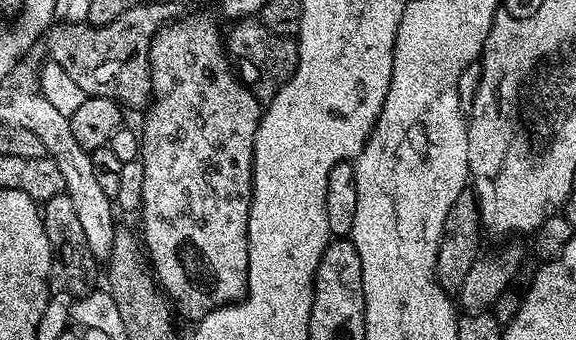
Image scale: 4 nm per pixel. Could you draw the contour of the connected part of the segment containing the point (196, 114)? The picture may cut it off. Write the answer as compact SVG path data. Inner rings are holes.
M186 16L165 25L153 37L148 51L148 73L151 76L152 97L144 112L148 112L144 116L144 129L139 129L138 132L139 160L145 174L138 218L144 222L142 244L146 249L151 271L154 273L163 295L171 301L177 313L180 311L186 319L198 322L206 314L224 308L227 304L235 304L243 300L246 295L248 287L248 215L252 205L252 163L254 162L256 131L260 126L262 115L262 104L256 93L234 71L233 65L226 55L226 44L222 39L222 32L220 36L219 26L208 16Z

